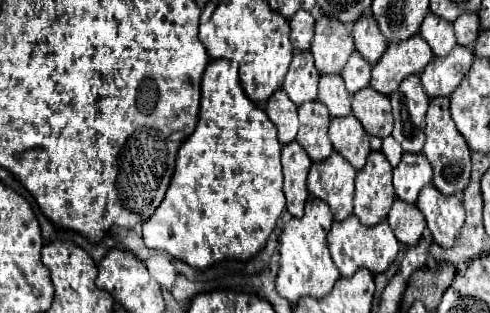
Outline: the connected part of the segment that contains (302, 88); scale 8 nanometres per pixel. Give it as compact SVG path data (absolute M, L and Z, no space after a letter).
M311 51L295 53L293 61L289 65L285 83L283 83L283 89L287 91L289 99L297 107L307 101L315 101L317 99L317 81L319 81L319 71L313 63Z

